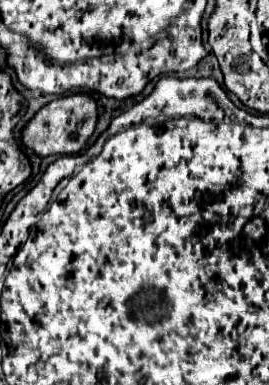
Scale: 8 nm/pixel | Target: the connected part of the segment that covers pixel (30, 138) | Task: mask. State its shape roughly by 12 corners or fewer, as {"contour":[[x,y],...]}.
{"contour":[[88,94],[52,100],[24,126],[36,156],[80,152],[96,126]]}

